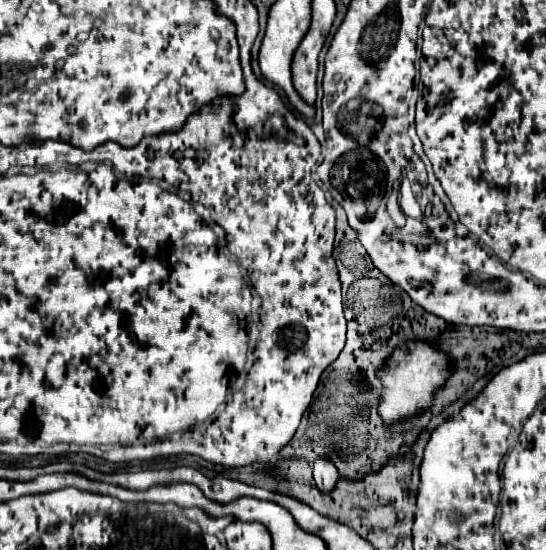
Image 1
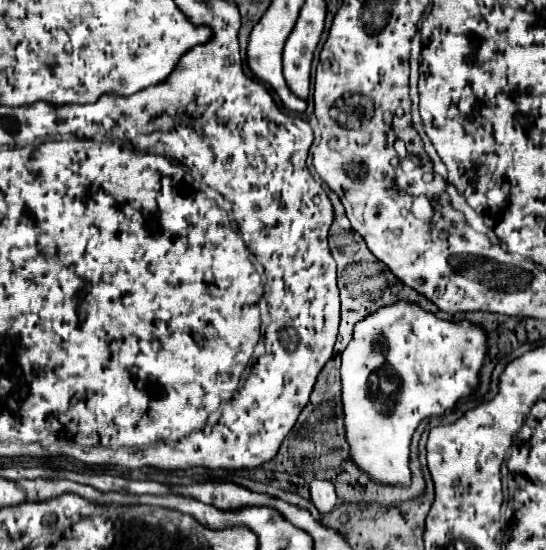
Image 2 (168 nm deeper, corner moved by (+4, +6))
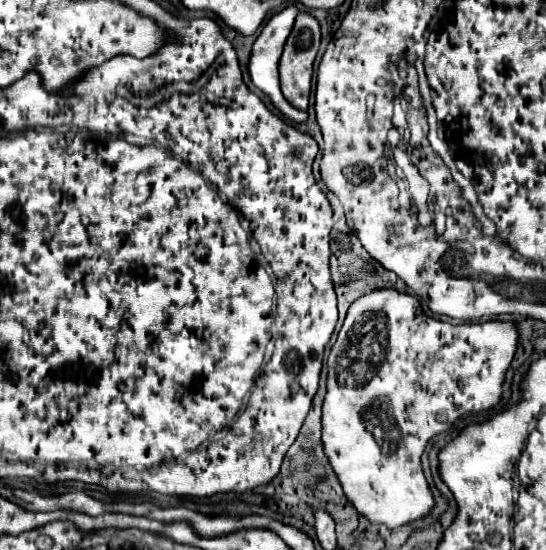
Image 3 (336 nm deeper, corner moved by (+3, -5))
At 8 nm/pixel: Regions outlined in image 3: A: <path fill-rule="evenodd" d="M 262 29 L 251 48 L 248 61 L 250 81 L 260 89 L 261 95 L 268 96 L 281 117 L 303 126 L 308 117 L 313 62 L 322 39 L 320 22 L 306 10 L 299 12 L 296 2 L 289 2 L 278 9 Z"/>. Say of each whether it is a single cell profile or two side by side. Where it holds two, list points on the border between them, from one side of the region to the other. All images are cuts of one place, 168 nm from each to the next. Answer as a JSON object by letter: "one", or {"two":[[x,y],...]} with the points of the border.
{"A":{"two":[[299,12],[284,42],[277,69],[279,88],[284,98],[306,112]]}}

